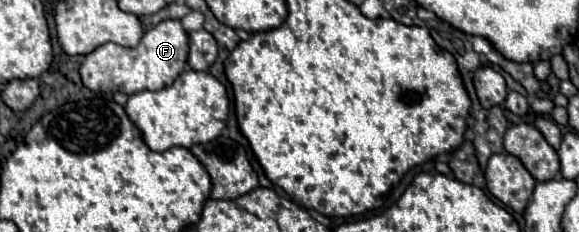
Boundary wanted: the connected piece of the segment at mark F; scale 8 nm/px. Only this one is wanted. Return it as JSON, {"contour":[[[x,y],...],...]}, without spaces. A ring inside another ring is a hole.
{"contour":[[[163,20],[145,30],[137,48],[123,48],[117,44],[103,44],[85,56],[79,76],[85,88],[93,92],[123,92],[135,94],[141,90],[161,90],[171,86],[177,74],[185,70],[189,40],[179,20]]]}

